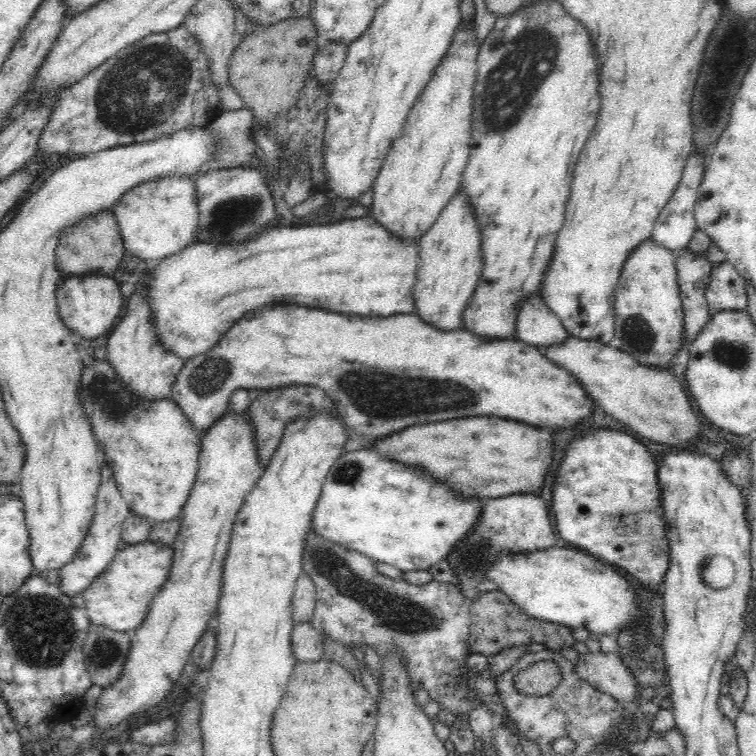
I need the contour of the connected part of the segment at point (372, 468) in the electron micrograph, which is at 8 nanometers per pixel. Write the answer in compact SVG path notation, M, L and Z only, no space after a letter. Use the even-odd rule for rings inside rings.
M366 447L342 453L330 467L314 506L309 529L326 541L362 553L375 562L390 564L398 570L427 570L432 564L446 558L446 552L450 552L458 540L462 540L466 532L478 522L480 512L480 499L468 500L435 480L424 469L386 459Z

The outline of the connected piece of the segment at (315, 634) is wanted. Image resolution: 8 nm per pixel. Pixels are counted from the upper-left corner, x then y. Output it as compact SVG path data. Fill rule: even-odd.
M310 621L298 622L293 627L291 647L295 662L316 662L323 658L322 634Z

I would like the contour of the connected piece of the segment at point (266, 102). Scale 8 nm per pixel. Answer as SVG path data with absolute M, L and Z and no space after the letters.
M290 17L276 24L256 26L249 35L242 38L241 43L233 50L227 68L229 83L240 95L242 103L253 112L260 126L268 128L278 115L290 110L300 98L301 90L311 74L318 38L317 30L310 17Z

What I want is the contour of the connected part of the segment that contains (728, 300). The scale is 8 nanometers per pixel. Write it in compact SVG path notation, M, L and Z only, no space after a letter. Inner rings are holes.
M726 260L710 264L710 282L704 292L711 314L722 310L744 311L744 277Z

